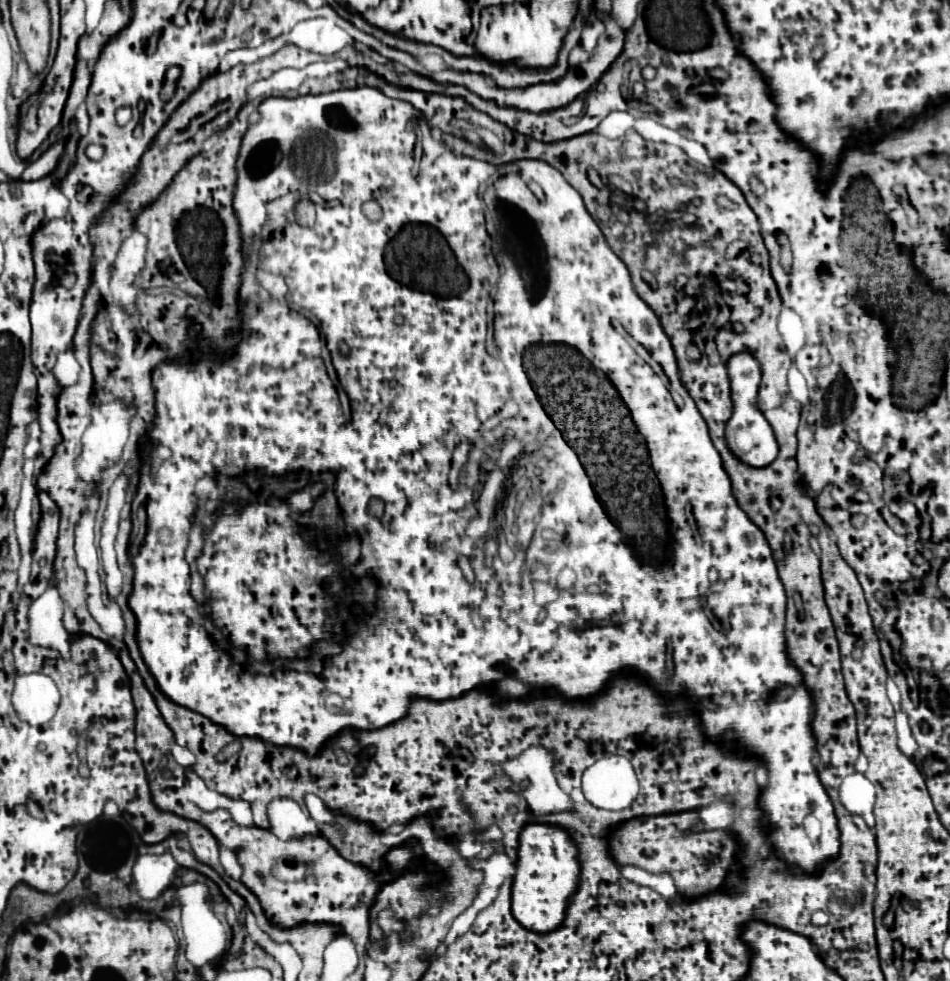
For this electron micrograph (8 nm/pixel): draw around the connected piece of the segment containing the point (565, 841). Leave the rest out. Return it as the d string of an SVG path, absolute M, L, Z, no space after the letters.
M531 823L521 831L521 853L517 859L517 873L513 879L513 915L515 919L537 933L549 933L561 925L561 917L565 917L565 905L569 897L577 889L577 849L573 841L569 841L569 833L565 829L553 829L553 825L537 825Z

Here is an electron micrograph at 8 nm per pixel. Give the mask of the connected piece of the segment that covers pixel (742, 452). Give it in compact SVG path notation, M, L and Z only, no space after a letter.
M733 411L725 427L729 451L749 467L761 469L775 461L779 445L761 411Z

